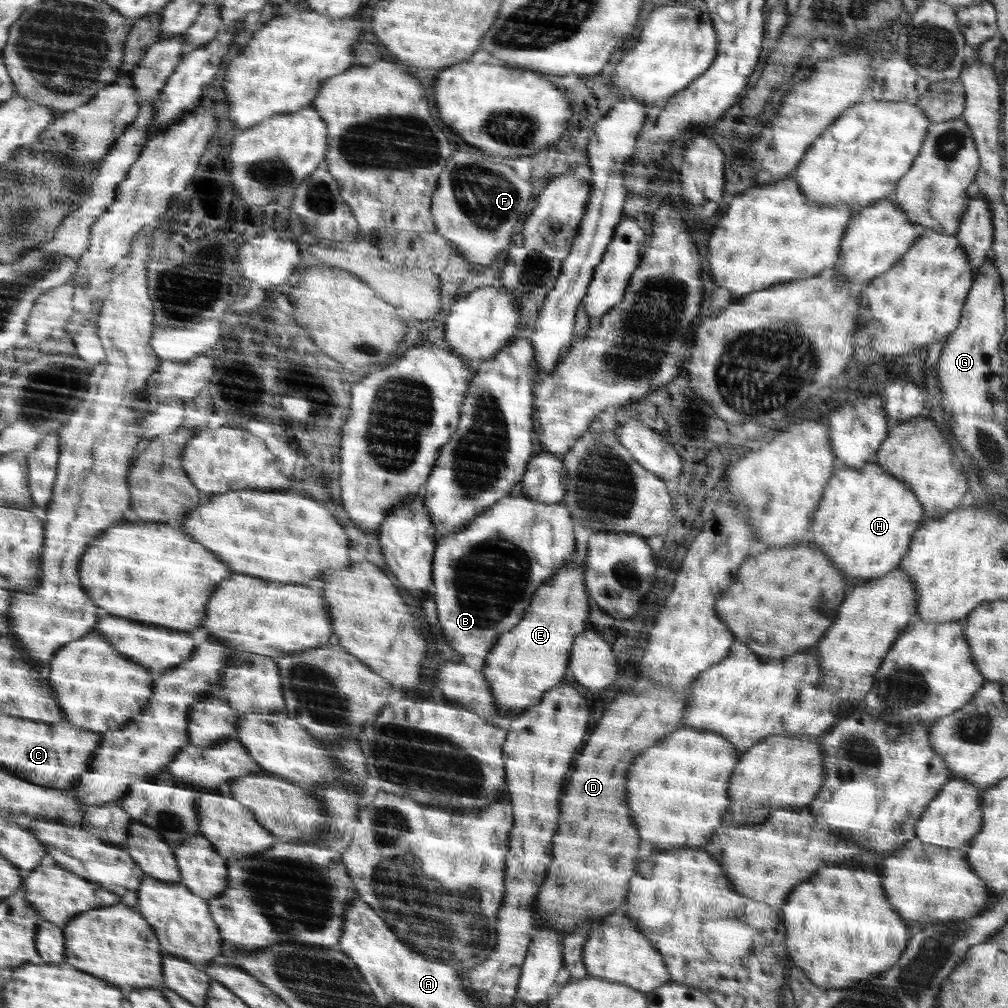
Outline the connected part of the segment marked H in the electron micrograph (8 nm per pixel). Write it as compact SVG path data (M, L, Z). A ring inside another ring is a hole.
M868 462L862 468L850 468L850 467L837 467L833 473L834 480L830 480L830 488L826 488L826 500L822 500L822 504L813 514L812 526L809 528L808 535L803 543L815 544L825 556L833 562L835 568L846 575L847 582L854 582L854 584L862 584L863 580L870 581L871 579L882 578L884 575L888 575L890 571L900 566L901 560L906 556L909 551L909 544L912 543L912 538L917 532L917 528L924 522L924 508L922 508L921 501L917 499L917 496L905 485L901 483L895 476L892 476L885 468L878 466L875 462Z

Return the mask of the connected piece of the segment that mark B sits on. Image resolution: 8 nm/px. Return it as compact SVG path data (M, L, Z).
M517 491L512 492L506 498L502 498L493 506L487 507L487 510L480 515L475 516L473 522L460 532L456 532L454 536L442 535L437 544L437 554L433 562L433 584L434 584L434 602L436 602L436 610L438 610L438 620L441 624L444 638L446 642L460 654L465 657L467 654L486 657L492 648L496 645L497 640L502 634L512 631L521 619L525 616L525 611L528 610L529 604L538 591L538 588L543 586L546 580L557 574L567 560L572 558L574 554L574 528L572 528L572 518L566 510L567 506L562 506L560 503L548 504L546 502L532 500L530 497Z

